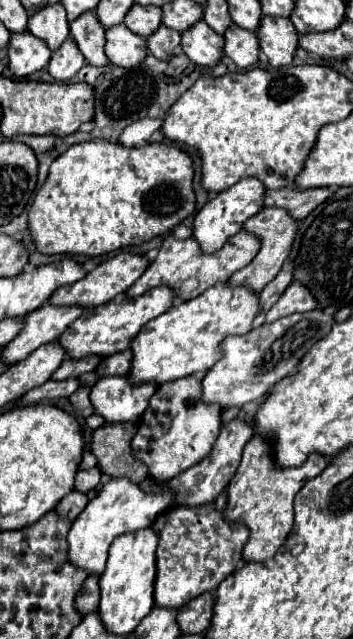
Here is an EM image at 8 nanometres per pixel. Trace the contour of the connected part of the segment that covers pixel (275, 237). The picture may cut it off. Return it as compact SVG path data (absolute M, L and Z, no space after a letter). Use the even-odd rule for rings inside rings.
M269 207L269 209L261 209L257 215L253 215L253 217L245 223L243 229L249 231L251 235L255 235L255 237L259 239L261 247L259 247L259 255L255 255L253 261L251 261L247 267L243 267L241 271L237 271L237 273L229 279L229 285L235 285L235 287L237 287L237 285L245 285L245 287L249 287L251 291L259 293L259 291L279 273L283 261L287 259L287 255L289 255L289 251L291 251L291 245L293 245L295 231L297 231L297 221L291 219L291 217L287 215L287 211L277 209L277 207Z

